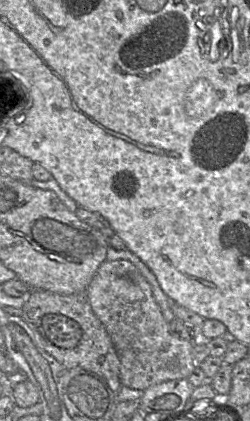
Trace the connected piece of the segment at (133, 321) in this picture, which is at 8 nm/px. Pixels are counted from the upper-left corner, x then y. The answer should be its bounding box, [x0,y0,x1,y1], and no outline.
[86,260,196,391]

